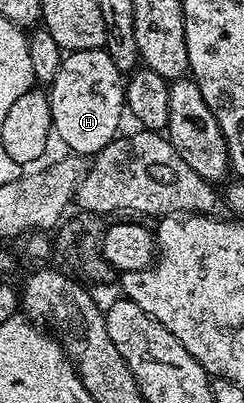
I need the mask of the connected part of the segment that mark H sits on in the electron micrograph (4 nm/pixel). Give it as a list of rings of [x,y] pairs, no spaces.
[[[105,48],[89,49],[88,51],[76,51],[75,53],[67,52],[61,63],[59,64],[59,70],[56,71],[55,79],[48,85],[48,96],[51,105],[51,123],[53,125],[53,132],[67,145],[69,152],[74,155],[97,155],[101,149],[110,141],[113,141],[115,137],[119,136],[120,129],[118,124],[122,121],[122,113],[124,117],[124,110],[126,109],[126,86],[124,84],[124,75],[116,67],[116,63],[112,63],[112,59],[106,53]]]

